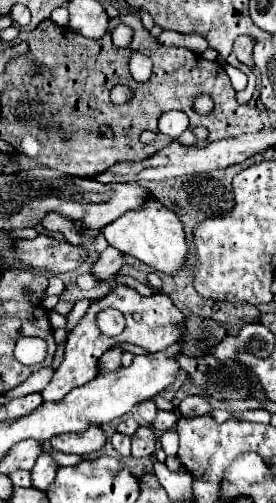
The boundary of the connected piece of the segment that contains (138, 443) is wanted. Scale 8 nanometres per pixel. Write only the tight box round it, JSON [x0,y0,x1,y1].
[131,426,155,458]

